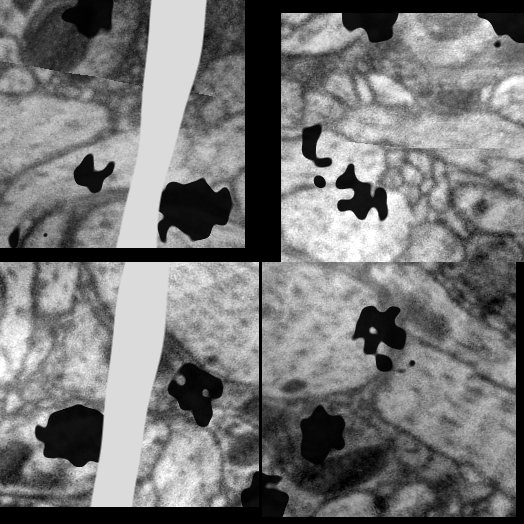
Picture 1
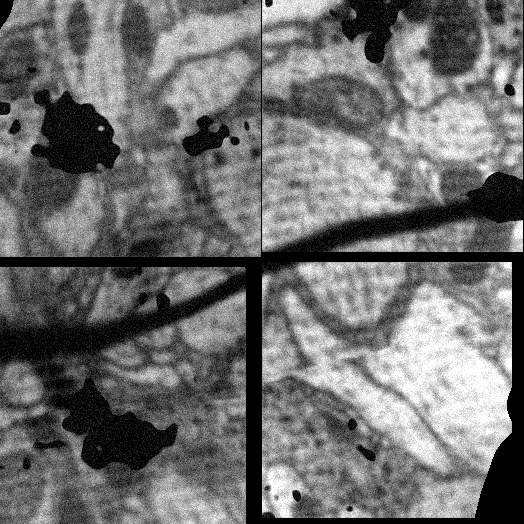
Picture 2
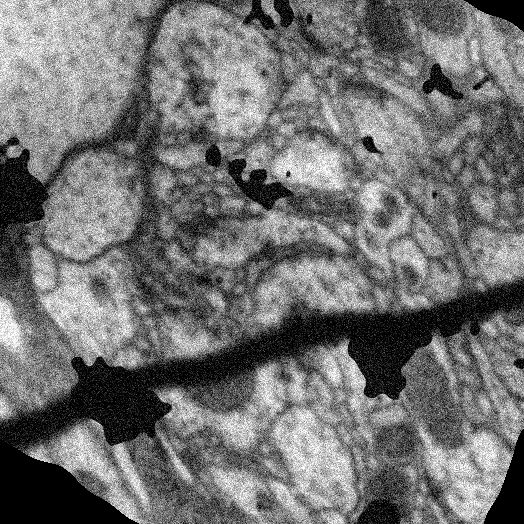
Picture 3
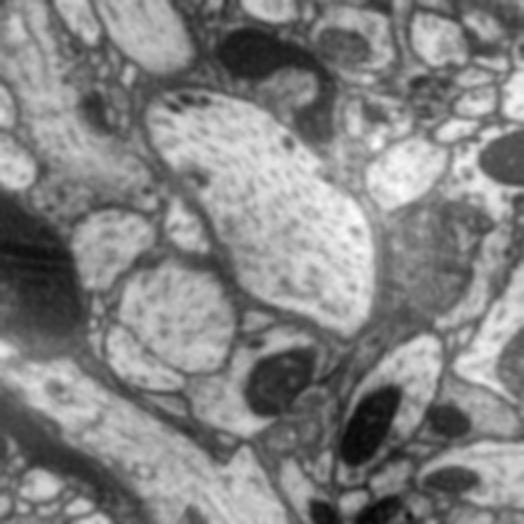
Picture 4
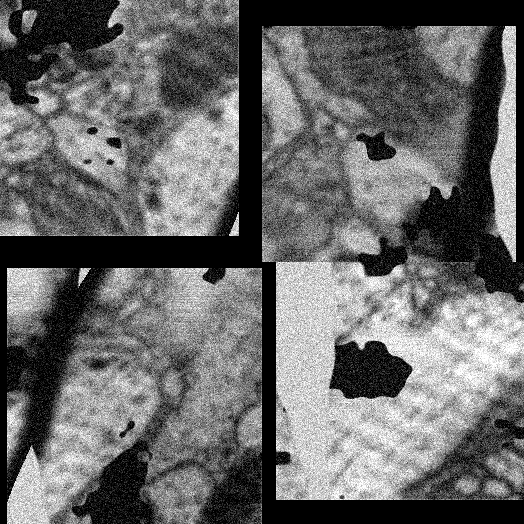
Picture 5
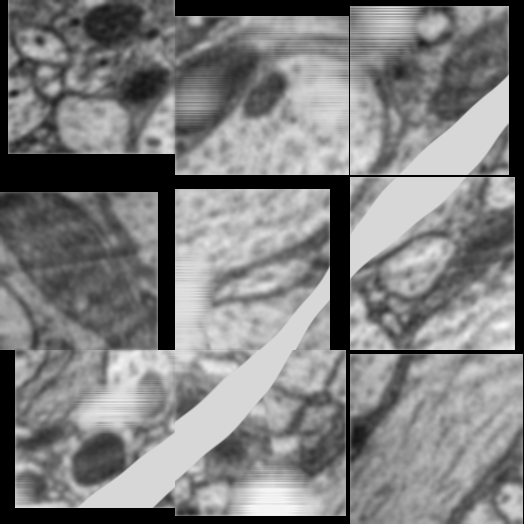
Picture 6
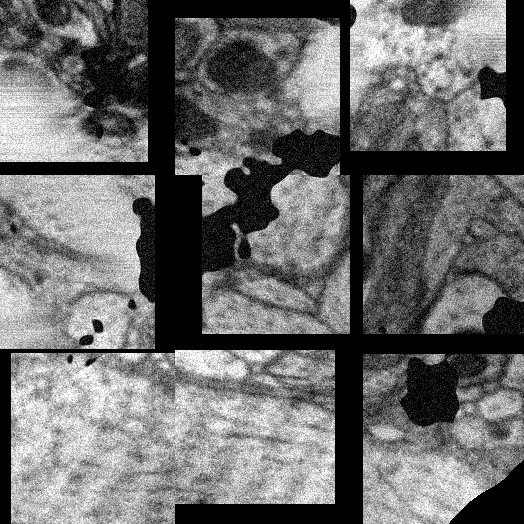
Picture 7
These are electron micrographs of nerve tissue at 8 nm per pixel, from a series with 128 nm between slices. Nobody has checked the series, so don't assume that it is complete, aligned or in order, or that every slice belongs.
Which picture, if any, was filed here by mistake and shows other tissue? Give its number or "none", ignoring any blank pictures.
3

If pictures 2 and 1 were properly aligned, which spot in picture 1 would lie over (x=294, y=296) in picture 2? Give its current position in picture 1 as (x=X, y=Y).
(x=369, y=267)

